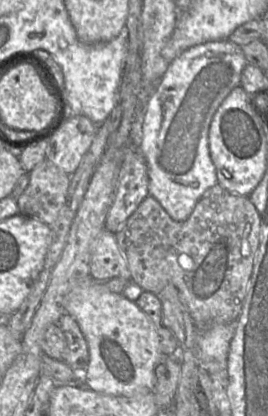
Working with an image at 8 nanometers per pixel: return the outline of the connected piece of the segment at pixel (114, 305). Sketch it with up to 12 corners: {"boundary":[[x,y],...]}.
{"boundary":[[89,278],[65,298],[84,386],[154,392],[168,358],[135,301]]}

